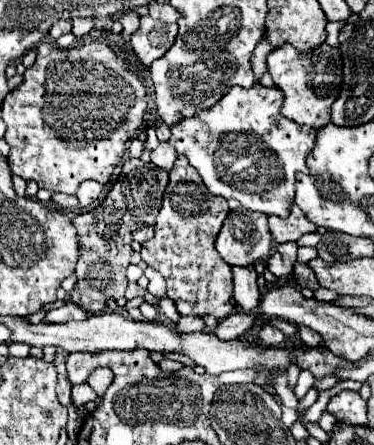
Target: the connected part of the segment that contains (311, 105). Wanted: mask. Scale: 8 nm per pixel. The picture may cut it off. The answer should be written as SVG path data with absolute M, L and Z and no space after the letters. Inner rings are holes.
M321 44L321 48L315 48L309 52L309 56L297 56L293 48L281 46L271 50L267 58L269 74L277 88L281 88L285 102L281 108L281 114L289 120L295 120L297 124L311 126L315 130L327 126L331 122L331 104L337 100L339 84L343 78L343 64L341 64L341 52L339 46Z

